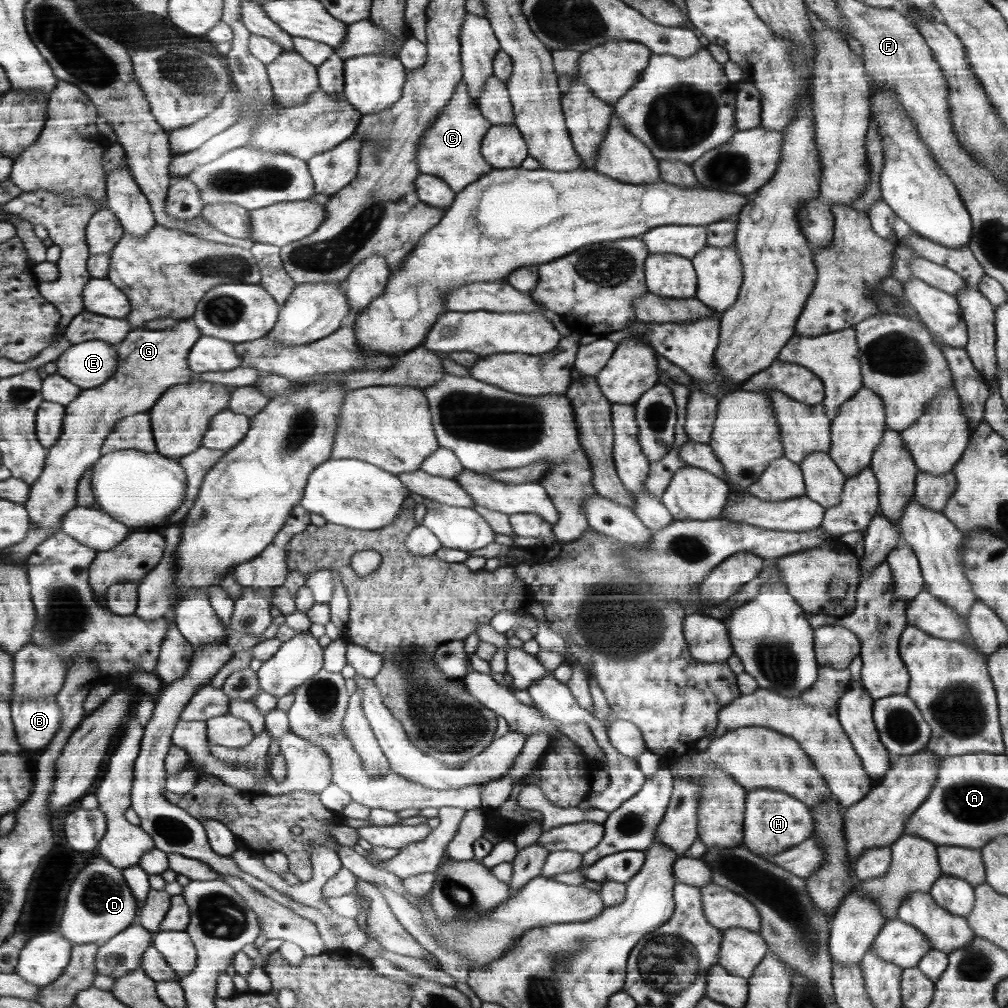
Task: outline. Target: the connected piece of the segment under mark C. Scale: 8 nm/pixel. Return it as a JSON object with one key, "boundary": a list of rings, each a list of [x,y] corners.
{"boundary":[[[460,82],[457,92],[438,116],[434,126],[423,134],[418,148],[419,170],[443,179],[451,189],[459,192],[478,181],[494,167],[483,157],[482,140],[489,132],[492,122],[479,110],[478,104],[470,96],[464,82]]]}

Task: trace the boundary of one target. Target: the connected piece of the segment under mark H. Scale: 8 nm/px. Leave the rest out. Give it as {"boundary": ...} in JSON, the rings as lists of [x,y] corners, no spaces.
{"boundary":[[[758,788],[747,793],[746,828],[742,844],[754,854],[778,854],[811,837],[815,830],[814,816],[806,803],[794,795],[769,788]]]}

